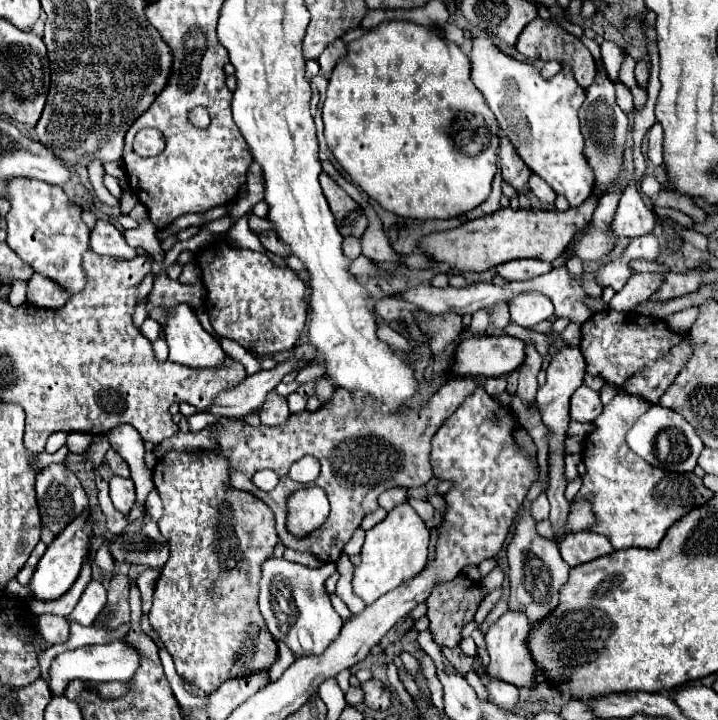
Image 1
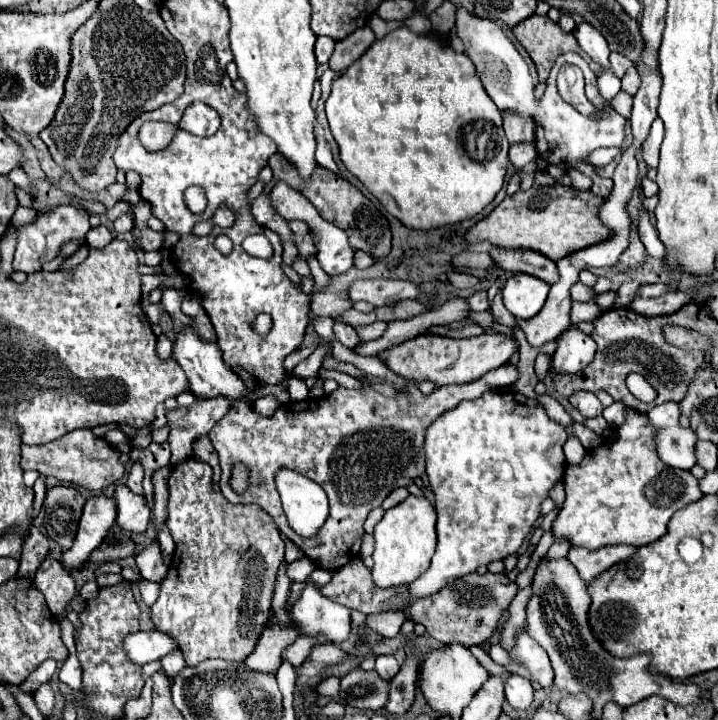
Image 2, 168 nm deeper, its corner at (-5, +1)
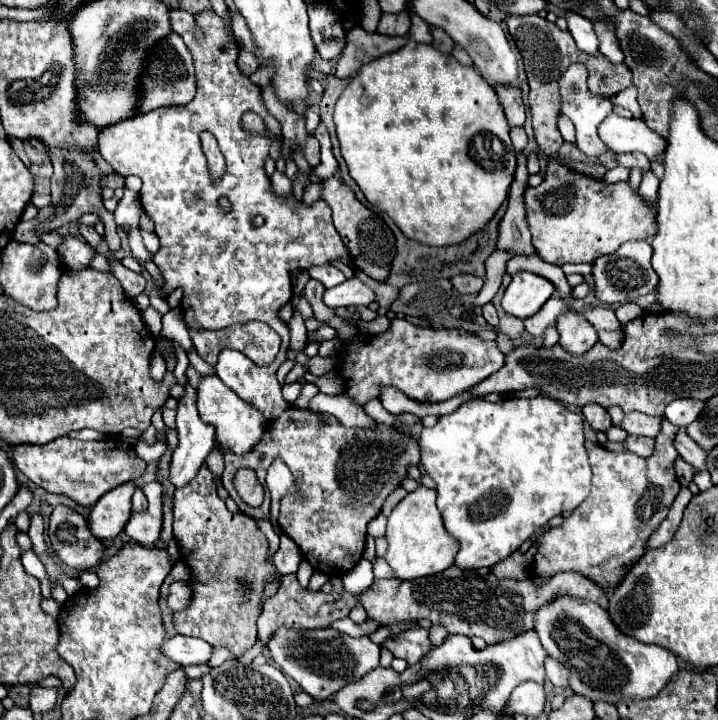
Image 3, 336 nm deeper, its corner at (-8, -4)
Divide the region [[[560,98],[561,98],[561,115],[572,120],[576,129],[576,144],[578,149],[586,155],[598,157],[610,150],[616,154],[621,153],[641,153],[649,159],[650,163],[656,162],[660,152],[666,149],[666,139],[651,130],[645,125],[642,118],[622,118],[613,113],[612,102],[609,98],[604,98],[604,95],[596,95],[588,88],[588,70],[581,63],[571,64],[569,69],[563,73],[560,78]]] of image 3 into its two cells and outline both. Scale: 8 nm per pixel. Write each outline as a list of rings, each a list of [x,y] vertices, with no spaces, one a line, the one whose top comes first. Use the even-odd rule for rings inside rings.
[[[581,63],[571,64],[569,69],[563,73],[560,78],[560,98],[561,98],[561,115],[572,120],[576,129],[576,144],[578,149],[586,155],[598,157],[608,151],[600,138],[600,133],[597,133],[598,126],[601,122],[608,118],[609,114],[613,113],[612,102],[609,98],[604,98],[604,95],[596,95],[588,88],[588,70]]]
[[[614,113],[601,122],[597,133],[611,152],[641,153],[650,163],[656,162],[667,144],[666,139],[647,127],[642,118],[622,118]]]

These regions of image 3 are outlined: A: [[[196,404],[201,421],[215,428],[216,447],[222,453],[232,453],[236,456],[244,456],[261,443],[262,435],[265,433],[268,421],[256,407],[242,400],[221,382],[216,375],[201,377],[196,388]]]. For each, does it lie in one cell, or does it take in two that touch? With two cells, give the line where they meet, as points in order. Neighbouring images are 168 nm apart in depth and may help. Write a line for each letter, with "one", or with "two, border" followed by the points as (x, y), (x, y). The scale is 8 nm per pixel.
A: one

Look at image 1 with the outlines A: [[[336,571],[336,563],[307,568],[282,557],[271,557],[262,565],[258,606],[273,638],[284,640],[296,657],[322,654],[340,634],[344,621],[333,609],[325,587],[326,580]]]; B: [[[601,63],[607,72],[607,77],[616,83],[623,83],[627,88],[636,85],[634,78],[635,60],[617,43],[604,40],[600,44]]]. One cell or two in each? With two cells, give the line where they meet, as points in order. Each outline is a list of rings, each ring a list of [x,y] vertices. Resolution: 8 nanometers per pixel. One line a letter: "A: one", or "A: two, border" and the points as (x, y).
A: one
B: two, border (626, 53), (622, 57), (617, 71), (621, 82)

